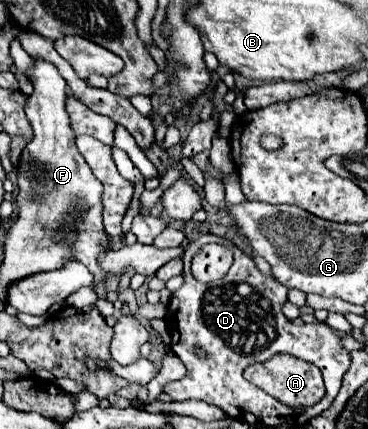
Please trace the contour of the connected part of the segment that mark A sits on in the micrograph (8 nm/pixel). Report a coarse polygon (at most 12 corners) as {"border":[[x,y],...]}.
{"border":[[290,355],[250,365],[244,379],[286,407],[326,395],[322,373]]}

